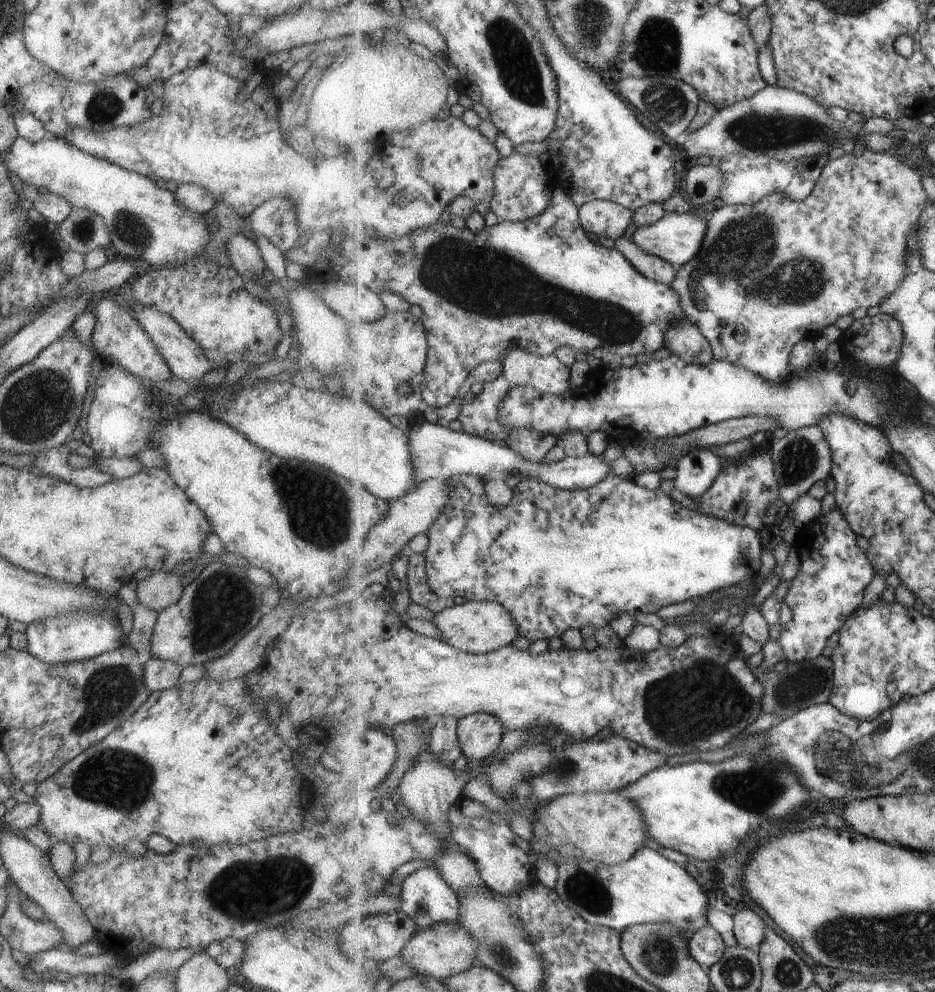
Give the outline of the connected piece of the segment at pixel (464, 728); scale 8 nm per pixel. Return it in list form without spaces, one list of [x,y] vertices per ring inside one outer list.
[[[473,713],[458,719],[458,735],[465,760],[489,759],[499,748],[506,731],[504,722],[491,713]]]

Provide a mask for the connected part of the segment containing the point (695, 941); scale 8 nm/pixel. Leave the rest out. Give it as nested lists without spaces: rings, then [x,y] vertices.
[[[711,925],[703,927],[690,936],[690,951],[699,964],[706,969],[717,964],[728,949],[723,942],[723,936]]]

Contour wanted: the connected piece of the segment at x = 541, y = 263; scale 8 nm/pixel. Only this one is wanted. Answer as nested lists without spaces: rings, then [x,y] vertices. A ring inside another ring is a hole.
[[[554,188],[551,206],[545,213],[530,220],[512,223],[511,221],[499,220],[498,224],[486,226],[481,232],[469,232],[469,228],[455,228],[451,223],[434,222],[426,227],[416,228],[407,236],[394,239],[384,239],[381,236],[359,238],[345,237],[343,240],[333,240],[321,253],[321,260],[317,260],[311,266],[303,267],[304,282],[325,282],[335,275],[344,283],[367,285],[375,292],[402,294],[411,304],[417,304],[423,310],[422,320],[428,330],[428,361],[420,380],[419,387],[422,390],[423,400],[433,409],[447,406],[457,396],[460,386],[467,380],[468,374],[478,365],[485,361],[503,362],[513,349],[525,349],[538,355],[550,355],[556,352],[563,345],[572,346],[577,352],[591,352],[596,348],[601,348],[605,352],[611,352],[617,358],[627,356],[627,354],[643,354],[649,352],[653,357],[666,353],[666,330],[669,325],[685,318],[682,307],[681,295],[671,286],[651,280],[645,276],[630,260],[627,260],[623,253],[615,248],[606,248],[600,243],[596,244],[587,238],[587,234],[579,227],[579,207],[561,188]]]

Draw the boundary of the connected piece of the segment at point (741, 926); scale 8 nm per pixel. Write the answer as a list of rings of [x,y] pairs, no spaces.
[[[740,910],[734,915],[734,936],[737,944],[759,952],[767,933],[765,920],[753,910]]]

